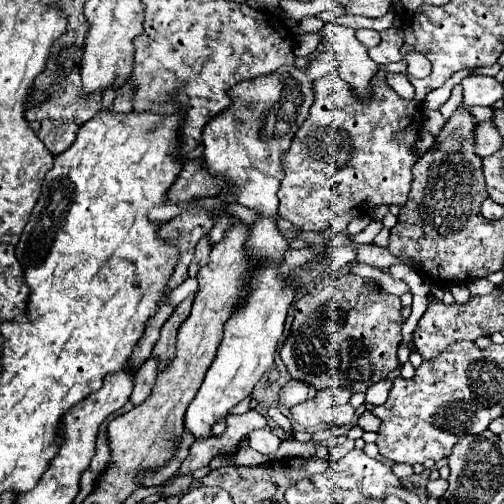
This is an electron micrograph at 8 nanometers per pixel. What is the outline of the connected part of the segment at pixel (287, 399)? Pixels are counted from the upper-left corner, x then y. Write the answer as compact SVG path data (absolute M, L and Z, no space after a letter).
M290 380L282 390L280 390L280 406L282 408L292 408L296 404L302 404L310 398L314 398L316 390L306 384L306 382L298 382L298 380Z

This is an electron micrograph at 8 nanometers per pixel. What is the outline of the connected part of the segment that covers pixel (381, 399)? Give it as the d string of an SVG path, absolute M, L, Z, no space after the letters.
M380 380L378 384L372 384L372 388L368 388L368 390L366 390L366 402L368 402L368 404L372 404L372 406L384 404L384 402L386 402L386 398L388 398L390 386L392 386L392 382L390 382L390 380Z

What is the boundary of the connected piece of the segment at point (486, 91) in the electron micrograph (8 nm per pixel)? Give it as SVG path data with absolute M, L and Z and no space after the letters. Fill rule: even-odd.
M466 76L462 80L462 106L492 106L502 98L502 84L492 76Z

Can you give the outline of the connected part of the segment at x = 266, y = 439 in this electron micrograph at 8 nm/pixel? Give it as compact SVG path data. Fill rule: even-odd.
M266 426L264 430L256 430L248 434L248 444L252 450L260 452L260 454L274 454L280 446L280 438L272 434L272 430Z

